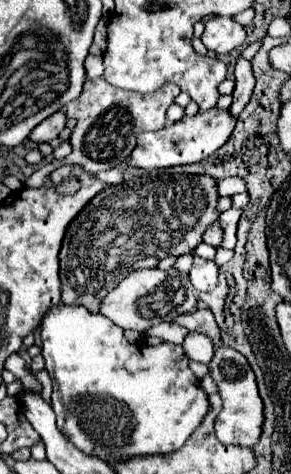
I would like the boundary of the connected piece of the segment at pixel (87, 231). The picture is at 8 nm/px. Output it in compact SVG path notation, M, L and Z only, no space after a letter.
M140 174L104 188L82 208L64 234L60 248L62 302L98 312L108 288L114 288L130 270L142 268L138 264L150 262L150 268L156 268L166 256L192 254L202 242L202 232L220 218L216 204L218 184L206 174Z

